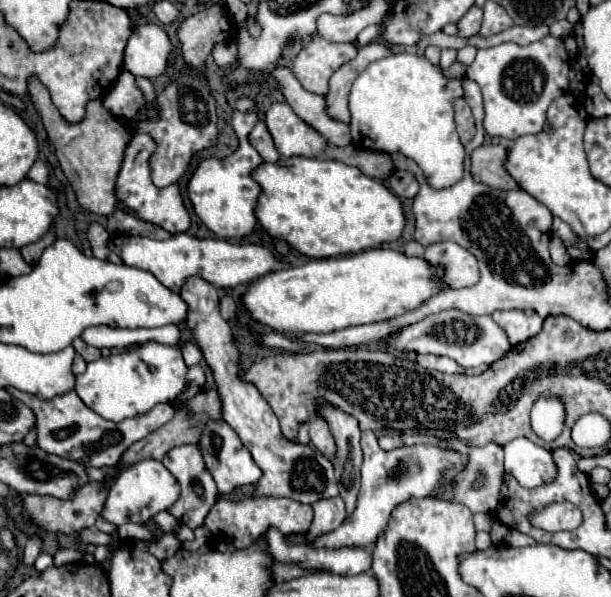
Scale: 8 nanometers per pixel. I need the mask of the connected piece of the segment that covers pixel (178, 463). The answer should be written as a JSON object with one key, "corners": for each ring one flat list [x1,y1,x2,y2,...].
{"corners":[[177,445,177,447,169,449,167,455,163,457,163,465,177,477,177,481,181,485,181,495,175,501,175,505,169,507,169,513,173,517,177,517,179,523,183,523,191,529,203,525,205,515,217,501,217,487,215,487,211,473,205,469,205,461,203,461,199,445]]}

